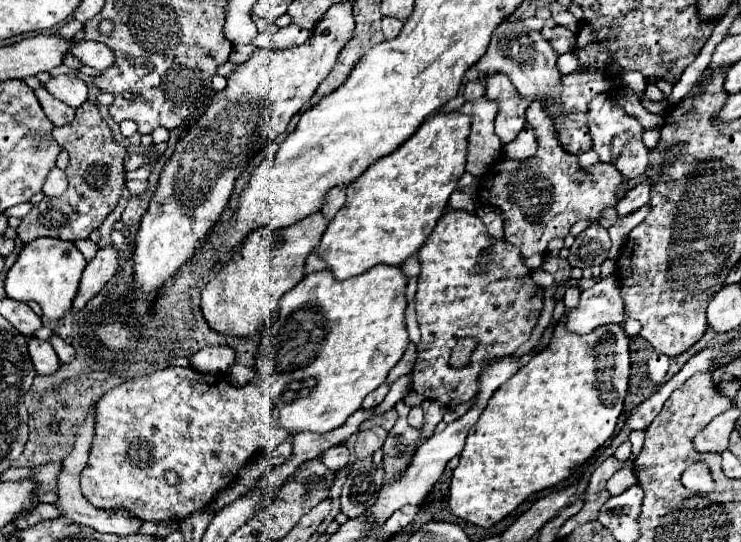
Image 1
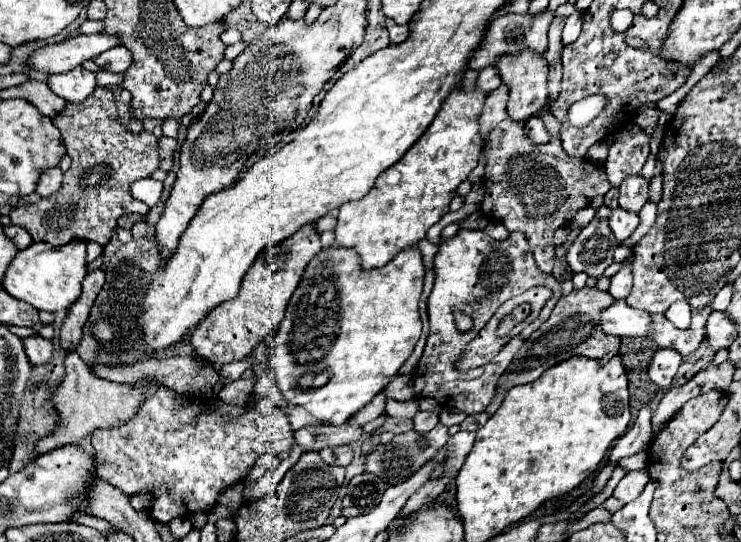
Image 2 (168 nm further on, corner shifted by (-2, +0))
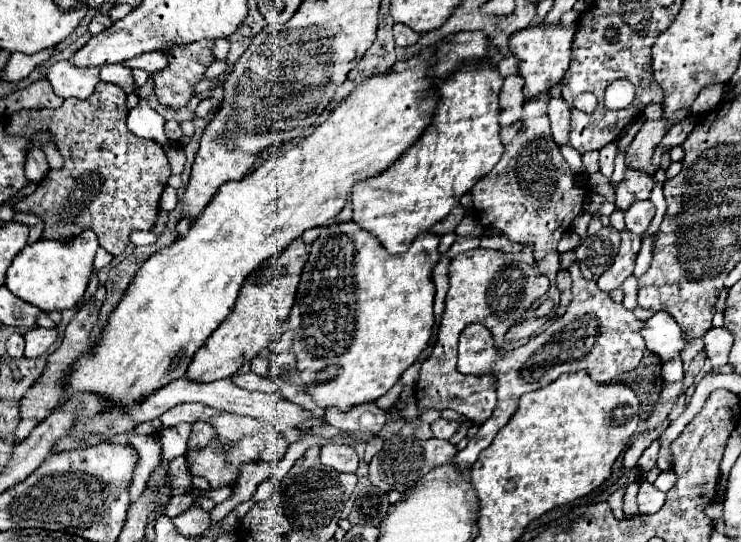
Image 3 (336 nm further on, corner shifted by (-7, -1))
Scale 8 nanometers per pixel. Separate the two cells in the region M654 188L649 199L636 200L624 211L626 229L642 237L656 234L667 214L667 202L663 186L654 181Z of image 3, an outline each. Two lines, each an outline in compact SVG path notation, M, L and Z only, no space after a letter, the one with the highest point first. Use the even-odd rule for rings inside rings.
M654 181L653 183L654 188L650 194L649 201L652 201L651 203L654 204L653 206L655 206L656 214L648 228L644 231L644 234L642 234L642 237L659 232L659 227L663 221L663 217L667 214L667 202L663 194L663 186L657 181Z
M636 200L624 211L626 229L635 235L642 236L656 214L655 206L649 200Z

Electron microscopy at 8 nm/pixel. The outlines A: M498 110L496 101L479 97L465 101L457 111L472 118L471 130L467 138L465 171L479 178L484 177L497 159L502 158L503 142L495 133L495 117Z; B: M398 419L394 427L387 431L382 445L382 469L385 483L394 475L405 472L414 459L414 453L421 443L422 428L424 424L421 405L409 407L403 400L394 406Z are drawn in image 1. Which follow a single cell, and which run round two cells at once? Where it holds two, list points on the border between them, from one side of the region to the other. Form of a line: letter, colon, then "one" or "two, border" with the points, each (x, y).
A: one
B: two, border (411, 407), (407, 413), (406, 420), (414, 427), (421, 429)

